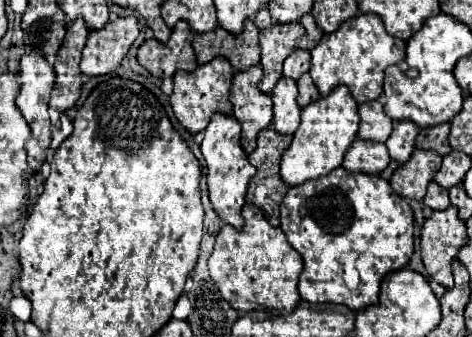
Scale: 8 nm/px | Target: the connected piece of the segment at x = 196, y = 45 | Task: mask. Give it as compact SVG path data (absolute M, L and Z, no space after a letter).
M246 20L242 34L234 36L224 28L216 28L208 34L194 34L192 48L196 52L198 64L206 64L216 56L226 58L234 72L244 72L250 66L260 64L260 44L258 44L258 28L252 20Z

